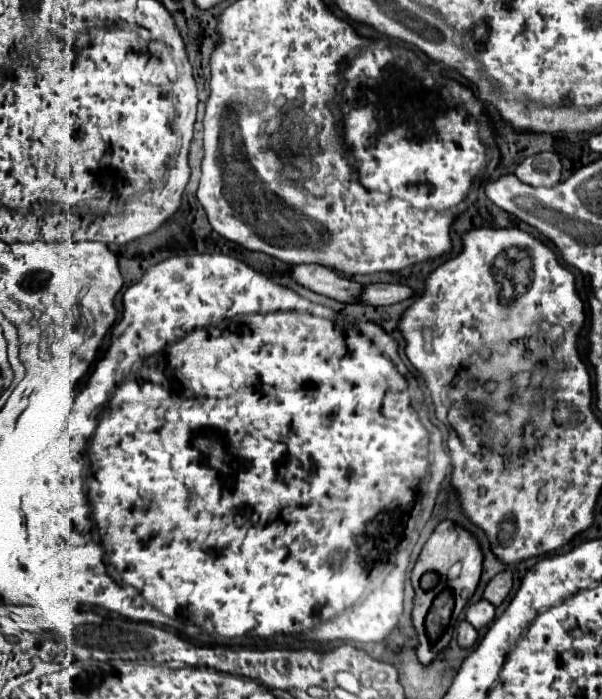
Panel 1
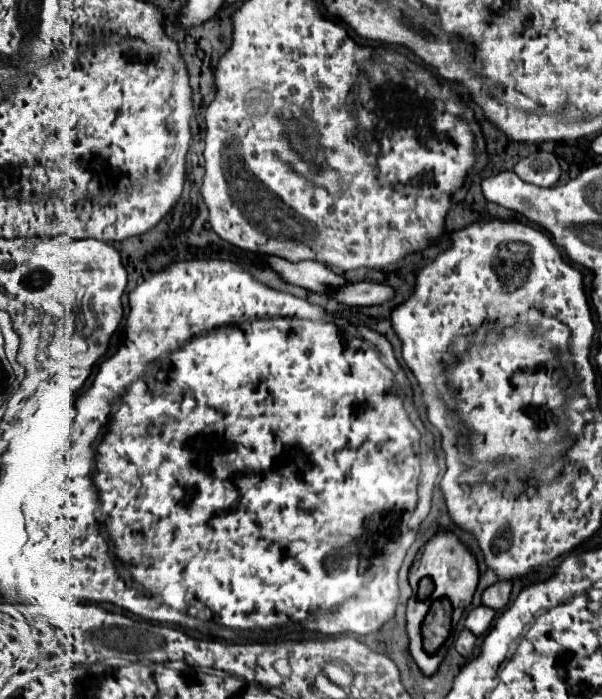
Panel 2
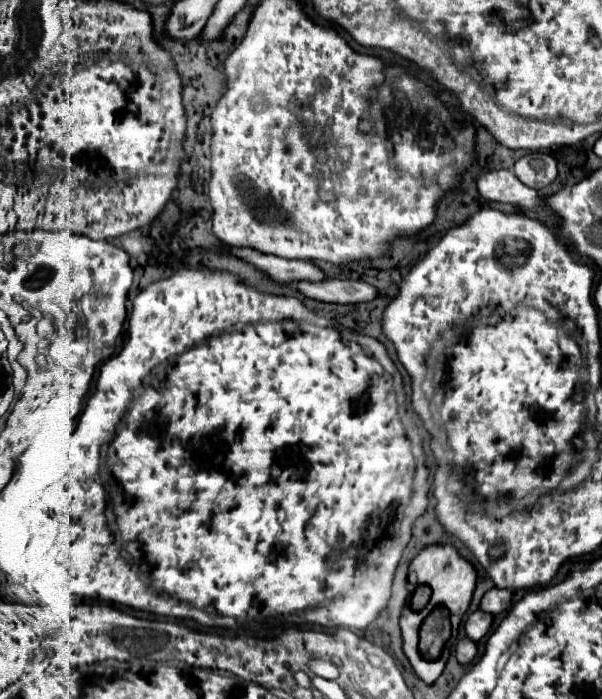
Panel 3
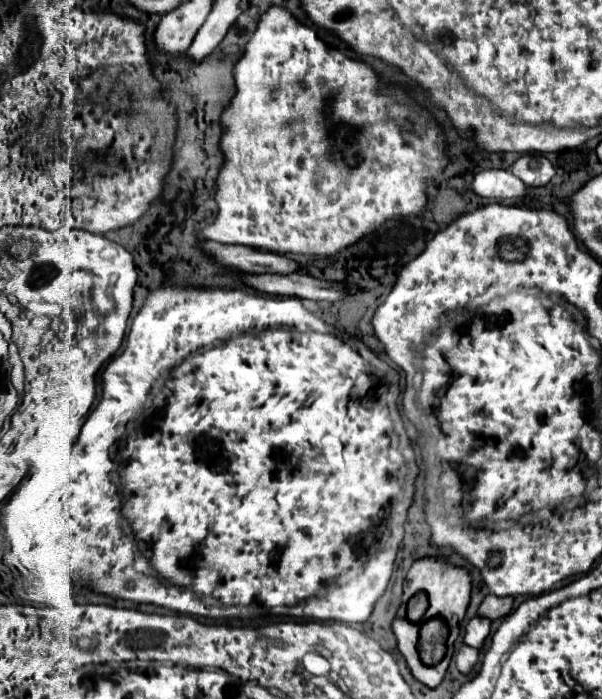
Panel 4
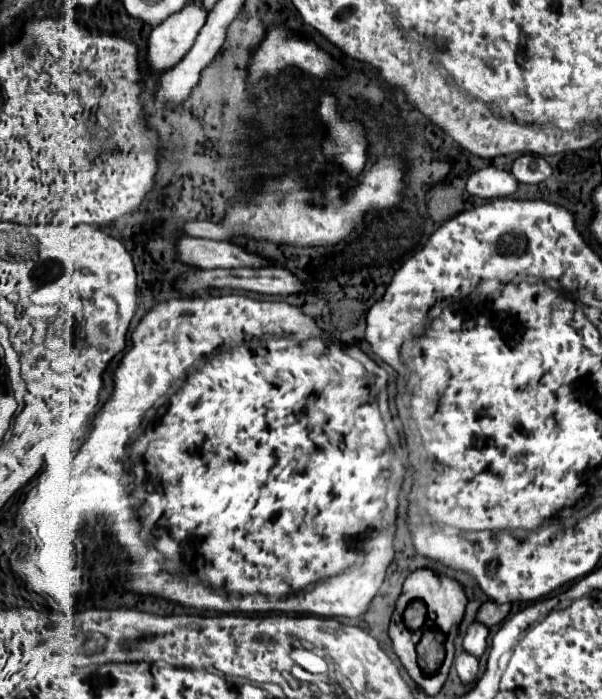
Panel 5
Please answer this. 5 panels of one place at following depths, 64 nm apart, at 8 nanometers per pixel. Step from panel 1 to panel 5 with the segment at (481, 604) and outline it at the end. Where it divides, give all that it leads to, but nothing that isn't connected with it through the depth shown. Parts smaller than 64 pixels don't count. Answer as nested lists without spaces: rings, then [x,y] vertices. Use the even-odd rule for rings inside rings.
[[[472,622],[464,636],[464,650],[480,658],[486,650],[486,638],[488,638],[488,626],[482,622]]]

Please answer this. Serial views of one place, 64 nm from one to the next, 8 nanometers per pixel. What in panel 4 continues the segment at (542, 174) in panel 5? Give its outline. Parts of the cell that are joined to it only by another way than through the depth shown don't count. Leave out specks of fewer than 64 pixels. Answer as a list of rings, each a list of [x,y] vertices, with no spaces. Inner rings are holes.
[[[540,152],[520,156],[520,158],[514,162],[512,172],[514,172],[514,176],[518,176],[526,186],[544,186],[544,184],[548,184],[548,182],[554,178],[554,174],[556,174],[552,162],[550,162],[544,154],[540,154]]]

